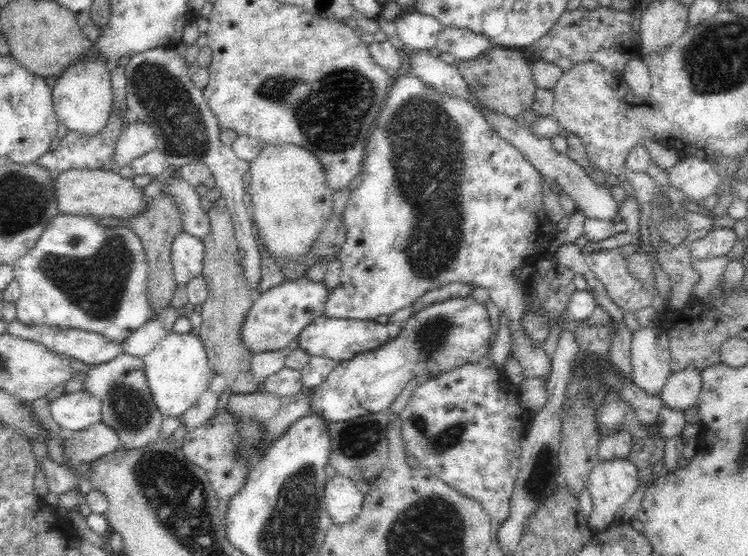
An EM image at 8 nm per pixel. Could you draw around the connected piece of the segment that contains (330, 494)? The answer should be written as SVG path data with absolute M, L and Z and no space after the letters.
M336 474L325 482L324 502L333 525L354 520L362 510L365 495L351 478Z

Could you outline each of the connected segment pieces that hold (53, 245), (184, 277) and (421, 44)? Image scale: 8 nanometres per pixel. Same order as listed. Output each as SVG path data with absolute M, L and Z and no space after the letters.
M58 214L52 221L48 222L42 234L36 240L36 244L13 264L14 279L20 285L21 295L15 302L17 319L27 325L46 325L58 329L80 329L88 332L96 332L107 338L110 342L122 342L128 338L136 329L146 324L156 314L151 312L147 301L145 282L147 281L147 258L144 245L139 236L130 228L125 226L107 227L100 225L97 218L89 216L78 216L72 214Z
M184 232L176 236L175 241L172 242L170 258L177 285L185 288L194 278L202 275L204 248L202 239Z
M403 11L395 20L397 34L406 47L428 51L435 46L443 26L434 17L420 11Z

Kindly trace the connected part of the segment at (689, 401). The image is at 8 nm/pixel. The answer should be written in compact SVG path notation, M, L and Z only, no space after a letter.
M686 367L670 374L660 394L663 404L681 411L696 405L702 386L700 372L696 367Z

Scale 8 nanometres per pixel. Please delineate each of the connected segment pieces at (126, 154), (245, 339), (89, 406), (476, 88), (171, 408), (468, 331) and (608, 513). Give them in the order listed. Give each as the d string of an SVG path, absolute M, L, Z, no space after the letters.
M131 120L122 131L112 160L105 164L103 170L111 170L113 164L120 167L131 166L134 158L140 158L157 149L157 137L152 127L144 122Z
M305 277L293 282L283 281L274 288L268 288L265 292L255 294L254 302L241 324L240 337L244 346L253 354L286 348L299 332L304 330L305 326L312 324L316 318L323 315L329 294L329 290L324 287L324 282L314 283Z
M84 390L65 392L49 402L52 418L60 429L84 430L101 422L103 407L100 398Z
M492 46L476 58L458 61L455 66L480 105L492 109L494 113L506 114L515 119L520 112L531 110L537 89L529 67L530 63L531 60L525 59L518 50Z
M196 331L178 334L168 333L144 358L146 380L162 417L179 418L188 411L196 399L208 388L212 369L201 337Z
M471 295L434 302L414 312L403 322L398 336L384 346L341 360L311 391L311 413L327 422L340 422L370 413L387 412L410 379L422 375L428 379L437 377L465 362L475 363L490 356L491 335L488 311Z
M627 458L600 460L596 466L592 467L586 487L593 502L593 509L589 516L589 527L594 532L604 530L610 523L618 519L624 504L638 488L638 470L639 468Z

